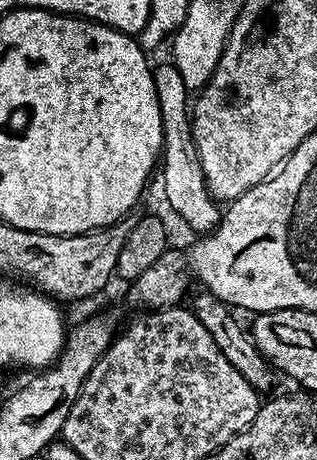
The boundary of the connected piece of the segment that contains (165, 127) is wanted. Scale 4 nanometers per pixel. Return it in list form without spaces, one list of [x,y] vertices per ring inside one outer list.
[[[172,62],[156,64],[153,67],[153,80],[155,81],[155,93],[161,110],[161,158],[159,160],[159,175],[161,171],[161,187],[165,190],[165,199],[169,207],[190,227],[193,233],[208,233],[221,221],[222,212],[219,210],[218,200],[207,189],[203,177],[203,165],[197,156],[197,146],[193,140],[193,125],[191,122],[191,95],[183,85],[183,77],[179,77],[179,69]]]

